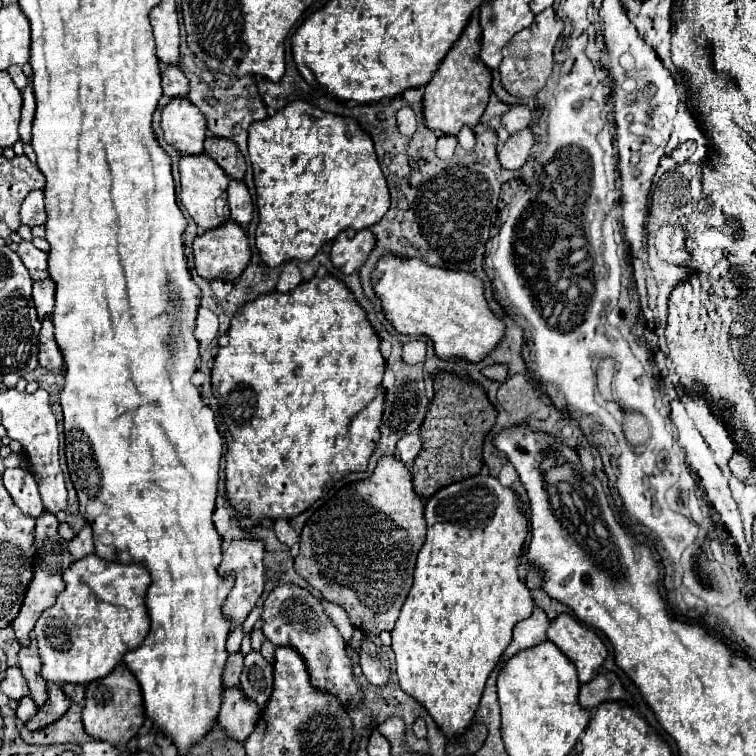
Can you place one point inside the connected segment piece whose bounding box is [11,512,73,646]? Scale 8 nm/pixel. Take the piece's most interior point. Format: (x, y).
(51, 558)

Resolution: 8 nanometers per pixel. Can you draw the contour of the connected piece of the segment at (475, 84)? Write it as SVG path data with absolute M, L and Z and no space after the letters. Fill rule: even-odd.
M475 14L469 18L463 34L459 36L459 40L451 46L447 56L437 66L437 72L433 74L431 82L425 86L423 116L425 116L427 128L457 136L463 124L469 124L473 128L479 122L479 118L489 102L489 94L491 94L491 72L487 66L483 66L483 62L479 58L481 42L483 42L481 24Z

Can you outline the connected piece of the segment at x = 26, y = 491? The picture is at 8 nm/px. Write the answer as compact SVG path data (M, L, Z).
M7 468L3 472L3 484L23 514L37 518L43 512L37 482L25 468Z

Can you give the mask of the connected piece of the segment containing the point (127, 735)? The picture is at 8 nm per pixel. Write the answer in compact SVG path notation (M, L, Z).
M117 666L105 678L99 678L87 686L85 692L85 708L83 708L83 726L89 736L95 740L105 740L111 746L123 748L131 738L135 738L137 730L141 728L143 716L143 702L141 690L135 676L125 668Z

